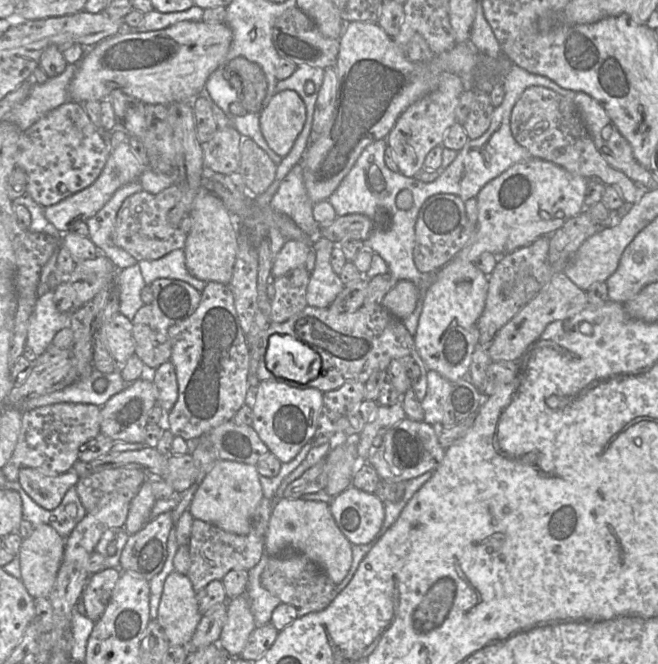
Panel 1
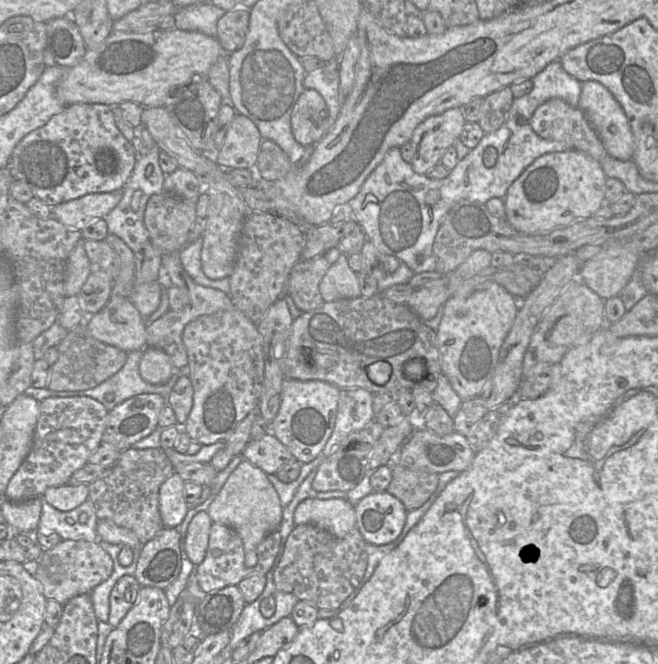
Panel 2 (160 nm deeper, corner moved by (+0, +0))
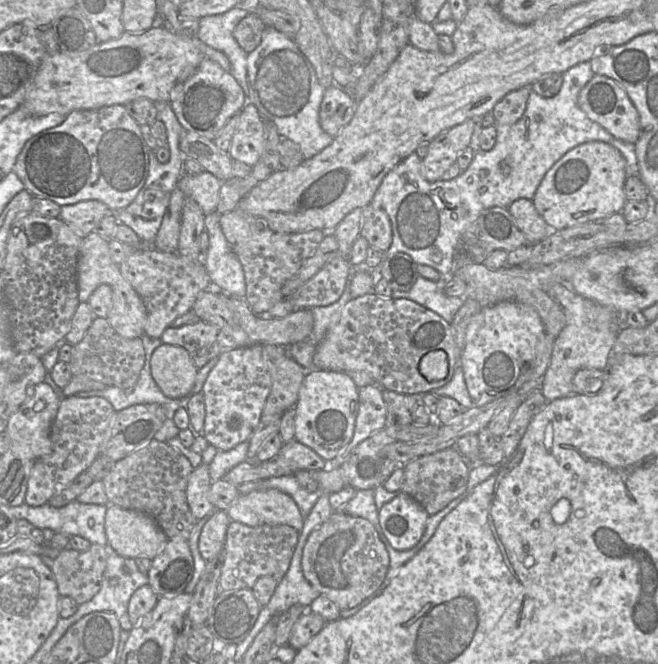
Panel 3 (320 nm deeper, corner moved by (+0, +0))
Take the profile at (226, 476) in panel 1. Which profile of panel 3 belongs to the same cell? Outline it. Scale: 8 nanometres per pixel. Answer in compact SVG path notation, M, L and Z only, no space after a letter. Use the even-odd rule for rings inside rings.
M276 489L240 495L226 513L231 521L251 527L288 525L300 532L304 525L304 517L292 497Z

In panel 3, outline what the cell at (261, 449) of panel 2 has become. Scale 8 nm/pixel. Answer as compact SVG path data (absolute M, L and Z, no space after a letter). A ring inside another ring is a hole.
M295 439L283 443L278 455L272 460L275 460L281 466L288 466L298 471L324 470L327 465L327 461L313 449Z

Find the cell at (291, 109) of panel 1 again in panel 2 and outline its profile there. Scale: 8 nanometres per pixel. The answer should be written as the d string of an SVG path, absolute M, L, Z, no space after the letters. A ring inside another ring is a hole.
M305 89L291 113L291 130L295 140L308 147L318 143L328 132L329 111L321 94Z

